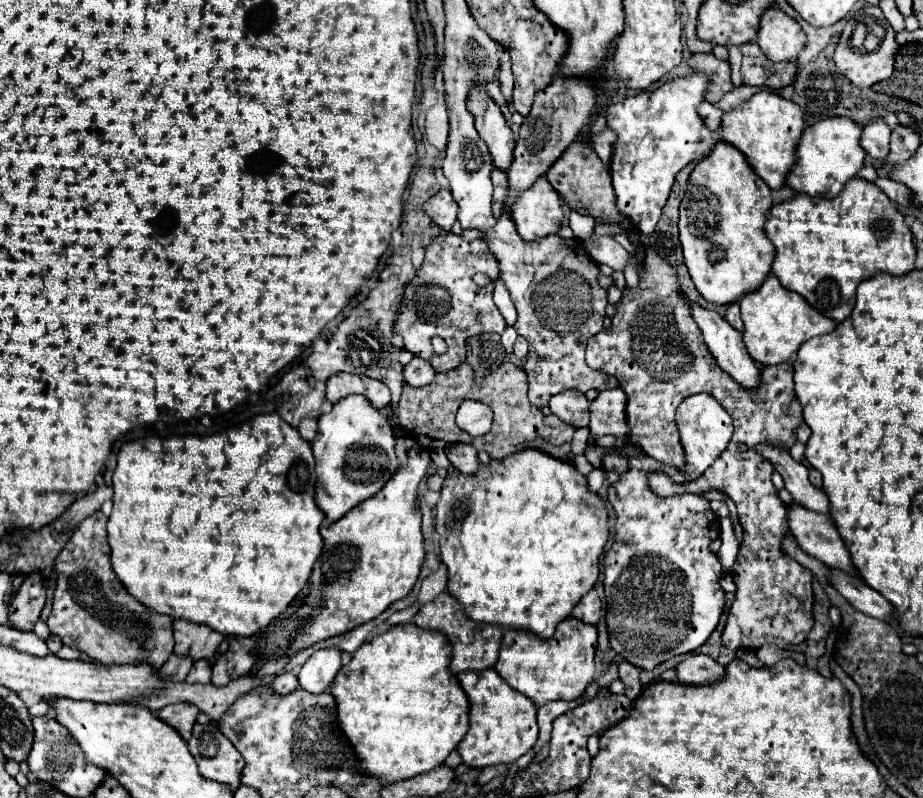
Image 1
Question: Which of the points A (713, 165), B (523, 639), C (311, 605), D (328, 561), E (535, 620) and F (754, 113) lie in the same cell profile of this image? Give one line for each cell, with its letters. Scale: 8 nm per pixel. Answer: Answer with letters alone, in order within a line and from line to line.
A
B
C D
E
F

